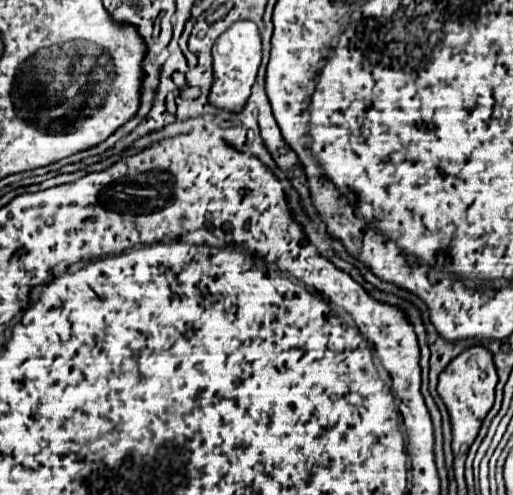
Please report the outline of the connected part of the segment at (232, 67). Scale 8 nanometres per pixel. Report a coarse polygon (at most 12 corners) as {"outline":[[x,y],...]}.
{"outline":[[239,20],[213,46],[209,102],[241,110],[261,64],[255,22]]}

